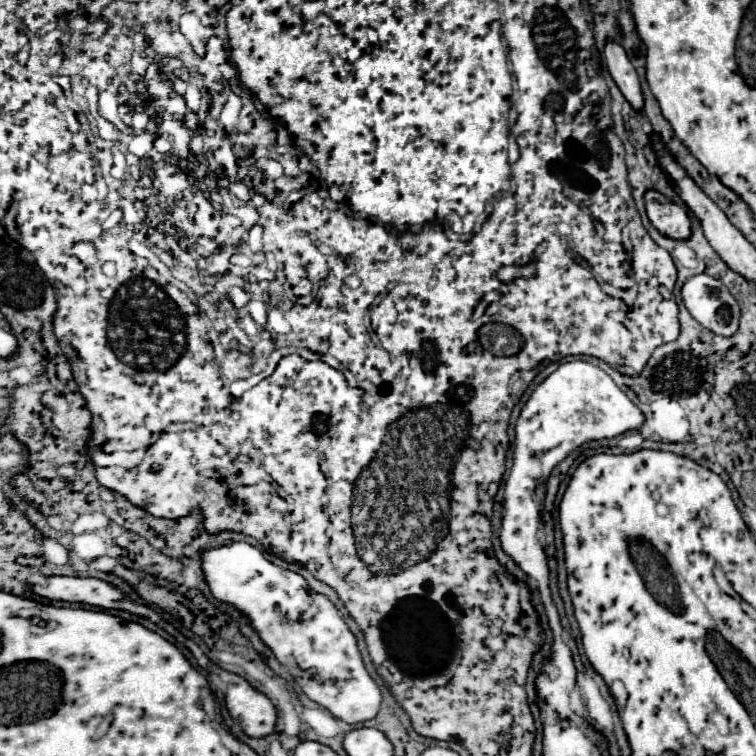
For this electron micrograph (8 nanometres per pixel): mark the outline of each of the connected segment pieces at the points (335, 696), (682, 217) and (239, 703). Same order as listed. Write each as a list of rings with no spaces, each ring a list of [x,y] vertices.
[[[242,540],[234,544],[224,544],[220,548],[202,550],[200,568],[212,596],[218,602],[232,604],[238,612],[242,612],[250,620],[250,626],[258,632],[258,636],[272,650],[278,662],[290,668],[290,676],[310,700],[318,702],[320,706],[330,710],[336,718],[348,724],[366,722],[378,714],[382,694],[378,684],[370,678],[370,674],[364,668],[354,634],[348,630],[346,622],[340,618],[336,606],[326,596],[312,592],[300,574],[272,564],[270,560],[264,558],[264,554],[258,548]]]
[[[648,190],[644,194],[646,200],[646,212],[654,228],[672,238],[686,238],[690,236],[690,218],[676,202],[666,198],[664,194],[656,190]]]
[[[228,672],[226,708],[234,720],[240,720],[240,728],[254,738],[262,738],[274,732],[276,708],[274,704],[254,690],[244,678]]]

